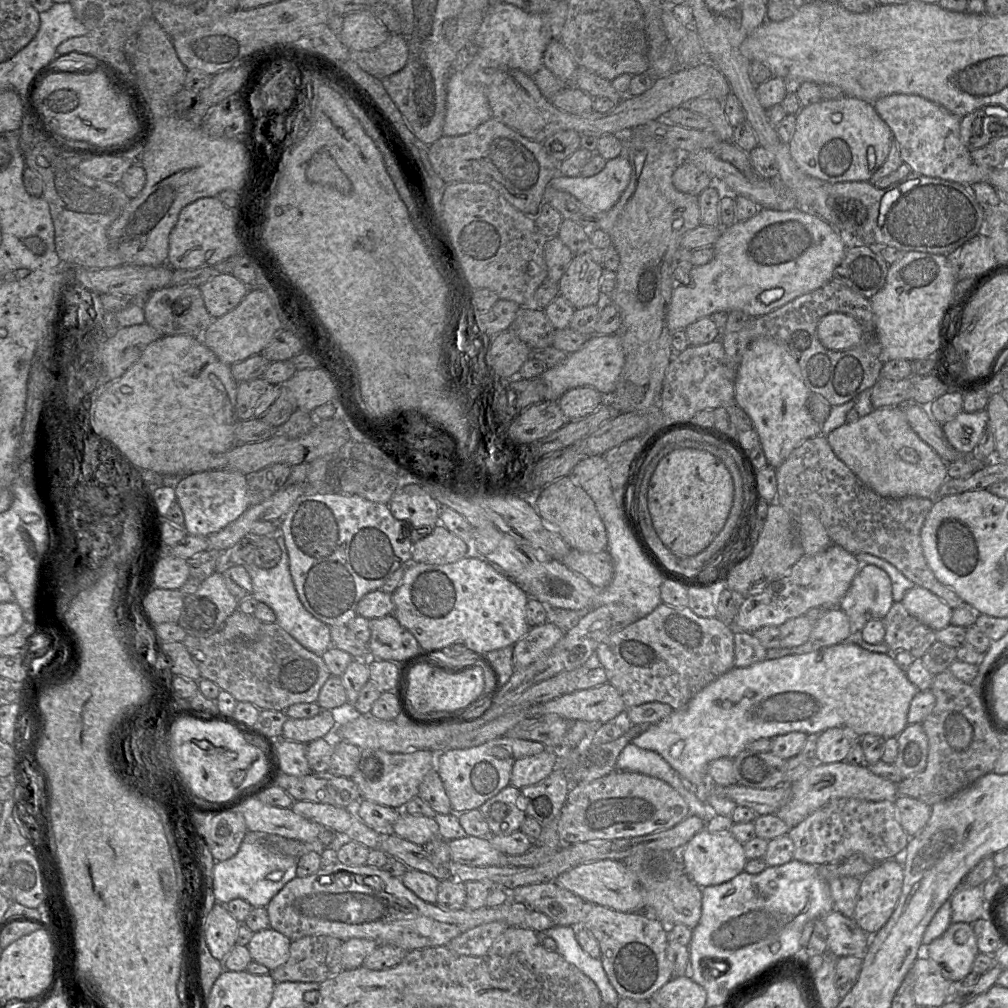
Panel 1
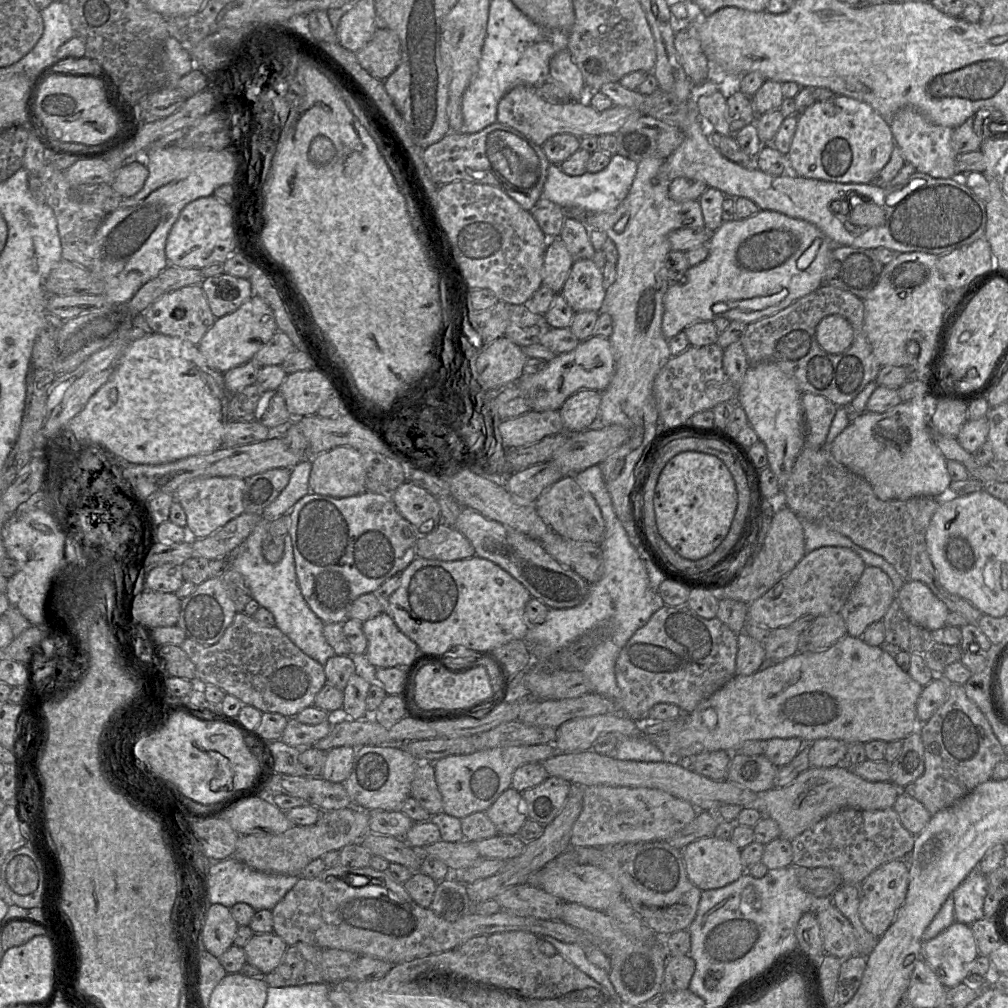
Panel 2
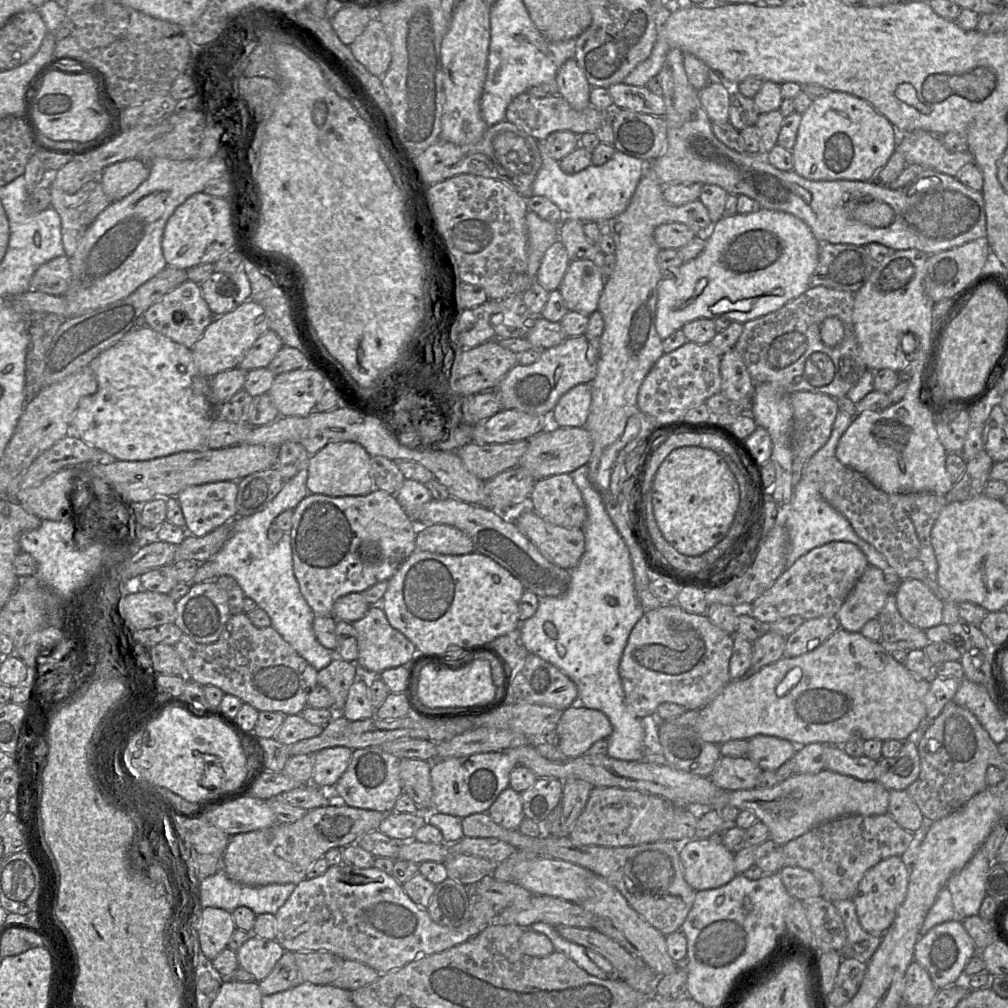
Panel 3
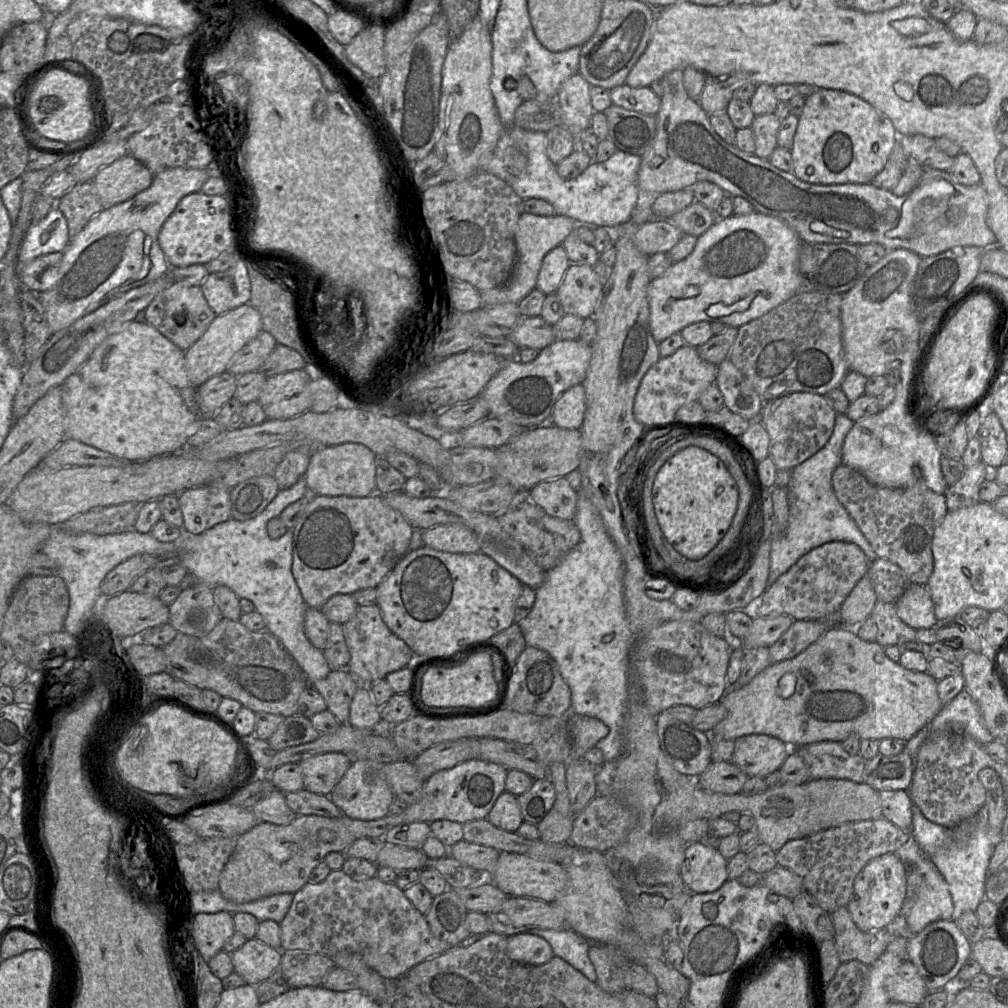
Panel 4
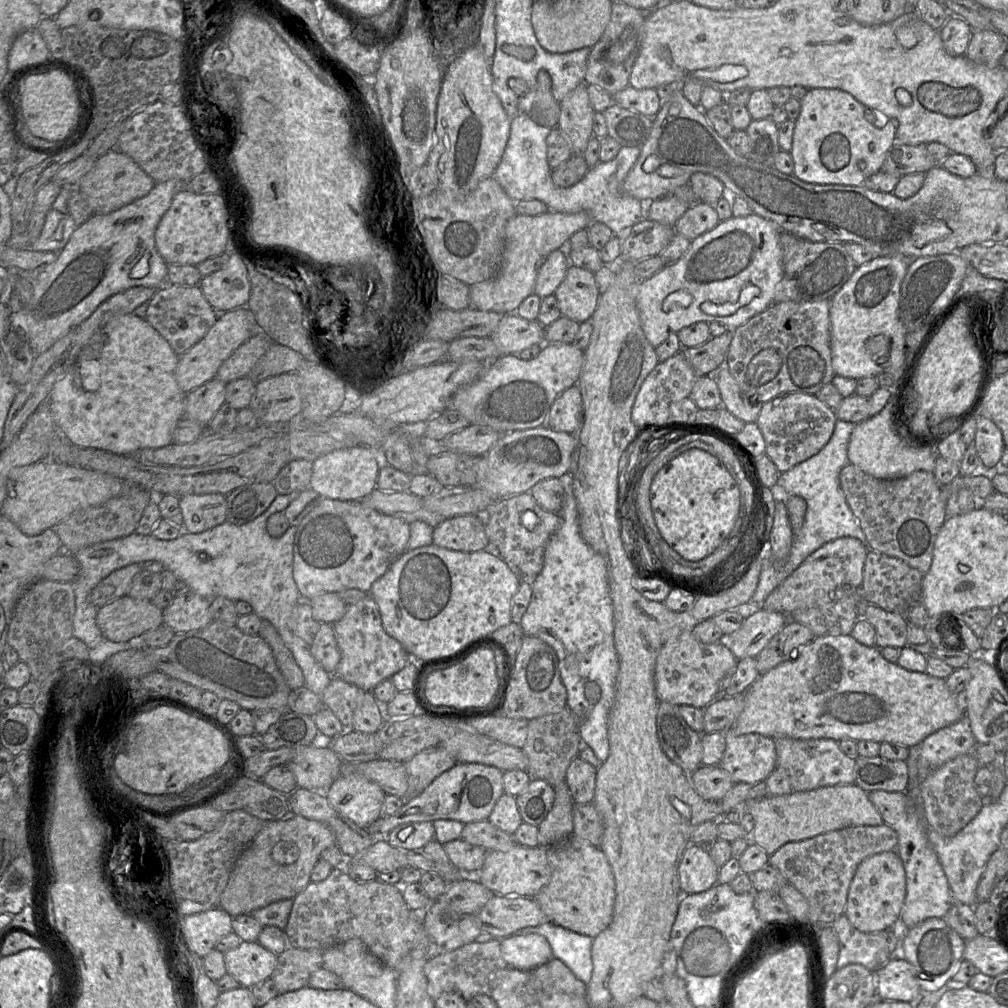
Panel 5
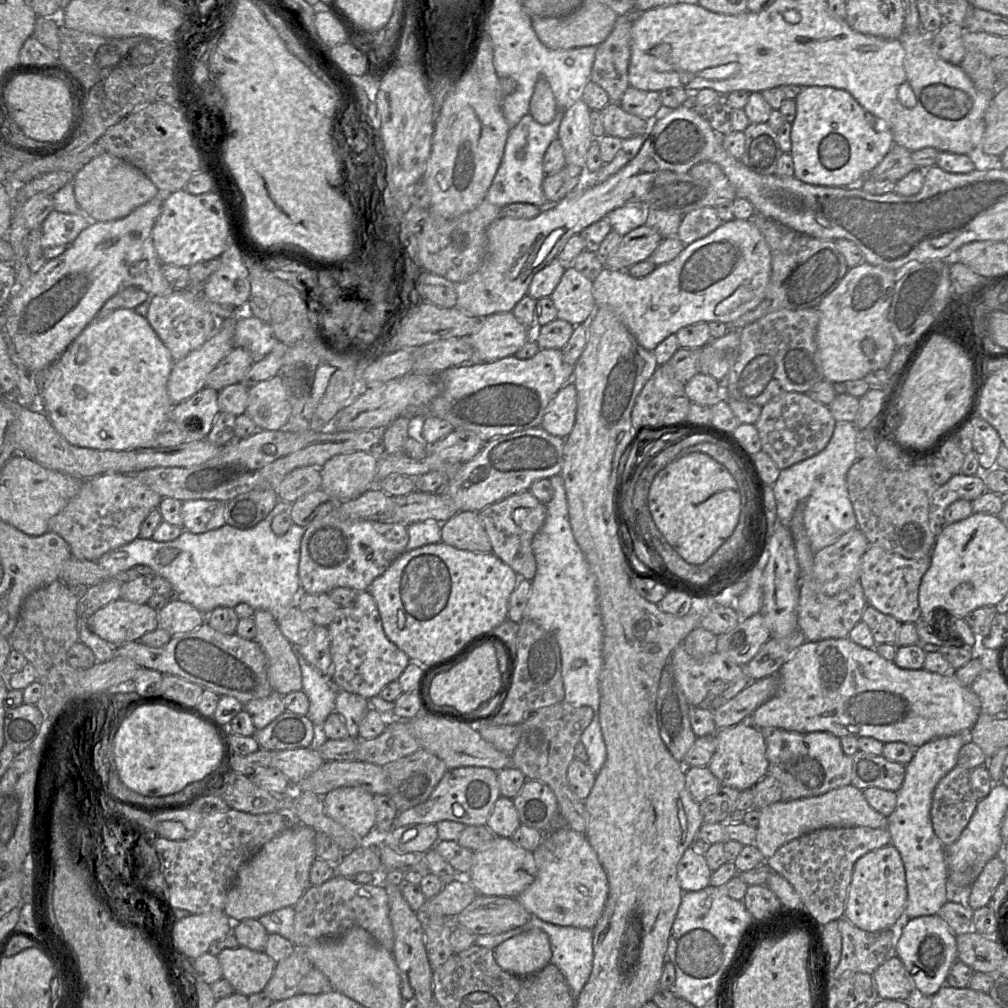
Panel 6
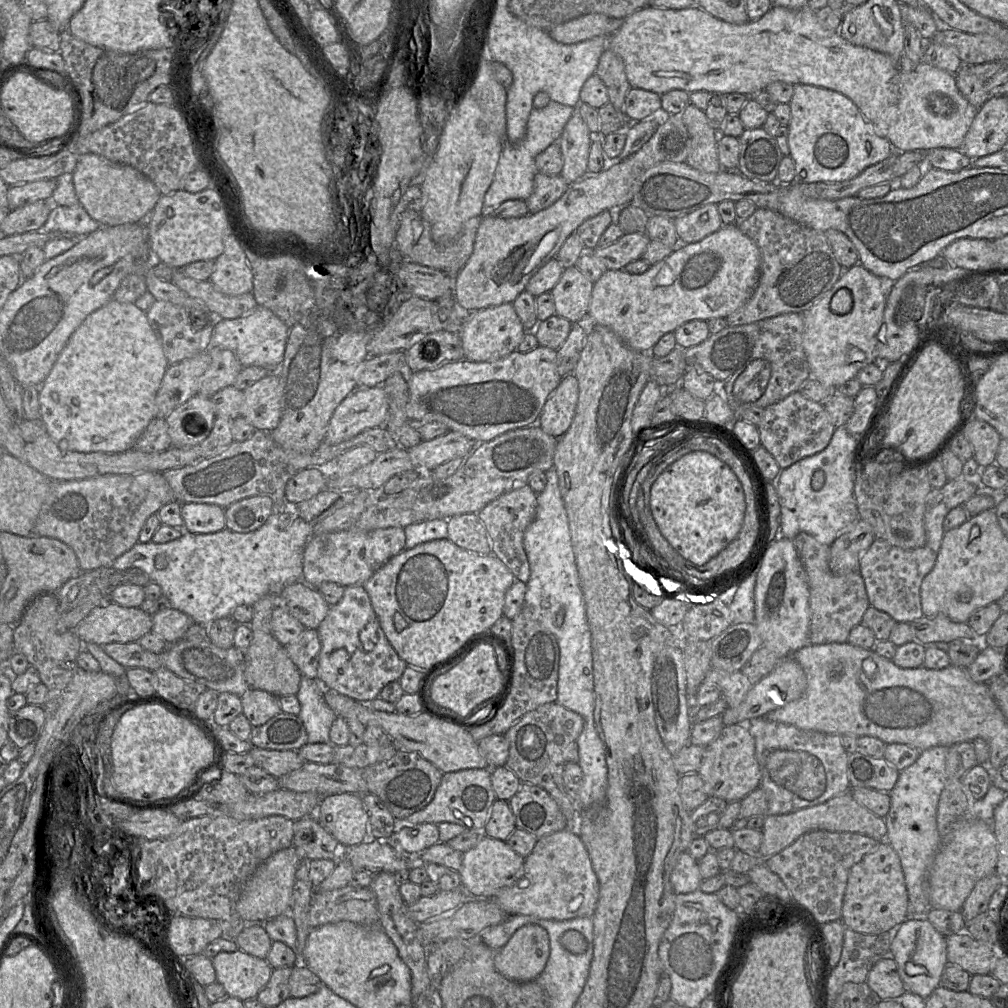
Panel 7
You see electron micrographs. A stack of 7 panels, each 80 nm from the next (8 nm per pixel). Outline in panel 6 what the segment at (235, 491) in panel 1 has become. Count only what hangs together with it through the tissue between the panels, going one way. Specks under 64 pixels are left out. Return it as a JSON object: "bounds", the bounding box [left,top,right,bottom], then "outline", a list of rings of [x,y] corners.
{"bounds":[182,499,226,534],"outline":[[[197,499],[182,502],[183,529],[194,534],[205,533],[226,524],[226,502]]]}

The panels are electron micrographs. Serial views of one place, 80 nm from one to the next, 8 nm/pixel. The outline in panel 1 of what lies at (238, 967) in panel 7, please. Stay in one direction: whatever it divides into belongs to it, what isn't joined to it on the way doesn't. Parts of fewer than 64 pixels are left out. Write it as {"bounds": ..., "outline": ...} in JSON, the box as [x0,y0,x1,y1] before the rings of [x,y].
{"bounds":[246,927,291,971],"outline":[[[269,927],[254,932],[246,947],[252,960],[272,971],[288,960],[291,942],[291,939]]]}

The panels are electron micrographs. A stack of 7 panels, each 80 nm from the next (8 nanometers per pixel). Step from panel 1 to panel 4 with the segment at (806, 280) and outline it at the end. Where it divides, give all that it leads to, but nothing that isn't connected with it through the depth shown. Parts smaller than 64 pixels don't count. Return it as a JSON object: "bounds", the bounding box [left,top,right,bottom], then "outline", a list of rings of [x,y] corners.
{"bounds":[647,210,802,343],"outline":[[[756,210],[749,214],[717,218],[697,237],[696,245],[687,257],[673,262],[661,276],[652,278],[647,294],[654,340],[660,343],[699,321],[718,321],[739,328],[793,297],[801,284],[799,252],[802,243],[797,233],[784,221]]]}

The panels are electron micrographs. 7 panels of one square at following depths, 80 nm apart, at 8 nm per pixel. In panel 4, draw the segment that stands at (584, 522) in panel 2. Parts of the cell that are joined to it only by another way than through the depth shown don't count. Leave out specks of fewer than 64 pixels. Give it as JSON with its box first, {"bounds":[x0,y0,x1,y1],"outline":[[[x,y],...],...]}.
{"bounds":[528,477,577,520],"outline":[[[565,477],[548,479],[528,491],[528,498],[548,515],[573,520],[577,508],[577,492]]]}

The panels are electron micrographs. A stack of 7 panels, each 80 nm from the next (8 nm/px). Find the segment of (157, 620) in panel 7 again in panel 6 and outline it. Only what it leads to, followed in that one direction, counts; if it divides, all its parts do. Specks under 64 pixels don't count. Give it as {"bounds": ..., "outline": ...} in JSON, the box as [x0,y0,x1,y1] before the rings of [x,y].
{"bounds":[158,600,207,636],"outline":[[[175,600],[158,612],[158,628],[164,629],[172,636],[188,633],[202,626],[207,615],[188,602]]]}

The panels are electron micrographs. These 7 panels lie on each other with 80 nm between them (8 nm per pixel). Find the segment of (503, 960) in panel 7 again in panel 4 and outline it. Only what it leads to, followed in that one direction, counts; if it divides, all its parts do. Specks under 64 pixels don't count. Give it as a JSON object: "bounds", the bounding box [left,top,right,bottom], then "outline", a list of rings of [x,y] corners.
{"bounds":[506,931,554,966],"outline":[[[527,931],[509,936],[506,950],[512,960],[532,966],[544,964],[554,956],[544,938]]]}

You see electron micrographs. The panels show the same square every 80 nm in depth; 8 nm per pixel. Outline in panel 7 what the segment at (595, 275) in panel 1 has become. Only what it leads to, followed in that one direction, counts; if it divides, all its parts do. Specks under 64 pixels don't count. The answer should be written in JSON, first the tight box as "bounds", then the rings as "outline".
{"bounds":[550,266,593,325],"outline":[[[575,266],[566,268],[550,291],[555,315],[572,325],[586,324],[593,283]]]}

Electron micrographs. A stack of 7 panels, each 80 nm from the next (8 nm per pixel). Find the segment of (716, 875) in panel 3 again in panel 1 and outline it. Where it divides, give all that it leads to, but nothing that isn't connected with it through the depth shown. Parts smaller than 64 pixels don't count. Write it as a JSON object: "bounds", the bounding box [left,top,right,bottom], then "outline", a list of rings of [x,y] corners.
{"bounds":[681,829,748,887],"outline":[[[703,829],[684,846],[681,860],[689,877],[699,886],[708,887],[727,882],[744,871],[748,861],[743,844],[730,833],[712,833]]]}

